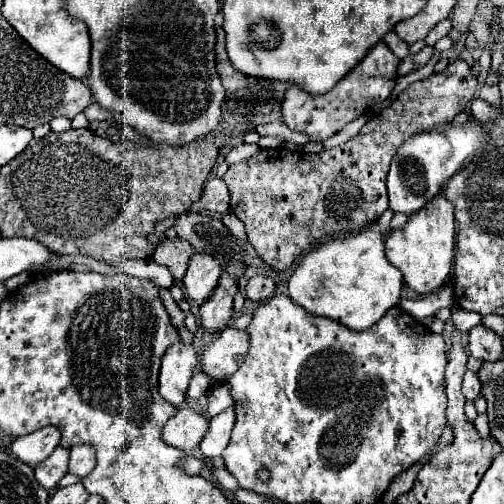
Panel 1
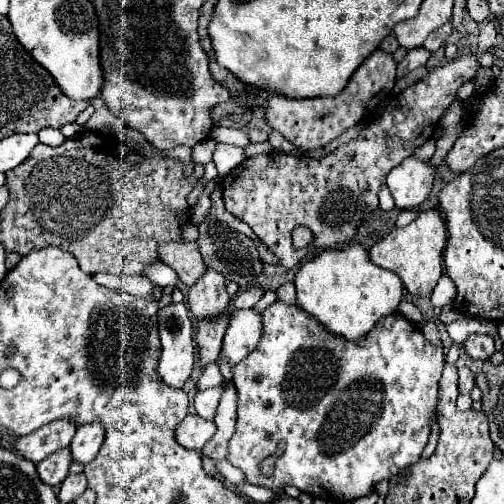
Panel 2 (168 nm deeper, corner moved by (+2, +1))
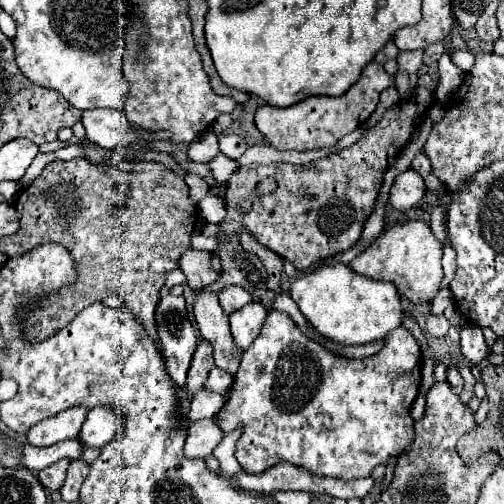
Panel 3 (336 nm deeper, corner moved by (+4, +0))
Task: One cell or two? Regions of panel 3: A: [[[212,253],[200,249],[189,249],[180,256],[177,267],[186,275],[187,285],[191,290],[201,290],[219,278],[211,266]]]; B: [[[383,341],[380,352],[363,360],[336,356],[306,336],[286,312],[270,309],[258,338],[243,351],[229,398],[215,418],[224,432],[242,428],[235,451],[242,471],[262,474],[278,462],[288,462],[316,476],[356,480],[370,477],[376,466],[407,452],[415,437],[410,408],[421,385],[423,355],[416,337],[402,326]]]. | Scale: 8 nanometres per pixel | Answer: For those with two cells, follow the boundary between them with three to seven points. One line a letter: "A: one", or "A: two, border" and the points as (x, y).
A: one
B: one

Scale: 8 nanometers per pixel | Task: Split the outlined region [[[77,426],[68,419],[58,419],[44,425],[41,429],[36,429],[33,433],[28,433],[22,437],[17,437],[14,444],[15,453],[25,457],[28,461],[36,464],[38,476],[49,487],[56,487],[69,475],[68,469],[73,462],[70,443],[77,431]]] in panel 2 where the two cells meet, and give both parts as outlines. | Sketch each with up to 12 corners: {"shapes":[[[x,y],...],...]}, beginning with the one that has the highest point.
{"shapes":[[[51,421],[17,437],[15,453],[38,464],[69,447],[77,428]],[[69,447],[36,464],[38,476],[56,487],[69,475],[73,462]]]}

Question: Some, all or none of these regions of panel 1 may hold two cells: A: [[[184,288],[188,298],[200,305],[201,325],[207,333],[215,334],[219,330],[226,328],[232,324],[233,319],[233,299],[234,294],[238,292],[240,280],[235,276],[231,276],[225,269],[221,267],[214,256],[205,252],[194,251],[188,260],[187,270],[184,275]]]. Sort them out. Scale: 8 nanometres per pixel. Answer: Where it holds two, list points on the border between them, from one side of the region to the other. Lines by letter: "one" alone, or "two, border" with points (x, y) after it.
A: two, border (223, 269), (211, 294), (201, 305)

